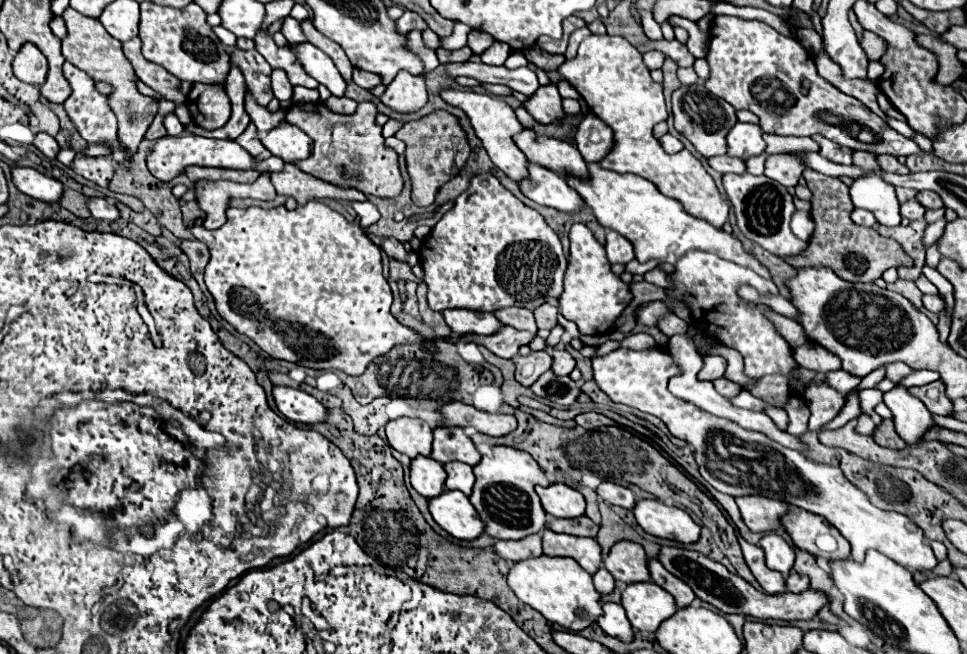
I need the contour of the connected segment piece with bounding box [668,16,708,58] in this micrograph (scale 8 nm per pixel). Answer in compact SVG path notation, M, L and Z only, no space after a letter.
M672 16L672 20L668 20L668 22L672 22L672 24L678 24L678 26L682 26L684 30L688 30L688 34L690 34L690 40L686 42L686 48L690 50L690 54L694 56L694 58L704 58L706 56L706 48L708 48L708 32L702 32L700 28L698 28L698 24L694 24L694 22L690 22L690 20L684 20L684 18L676 18L676 16Z

